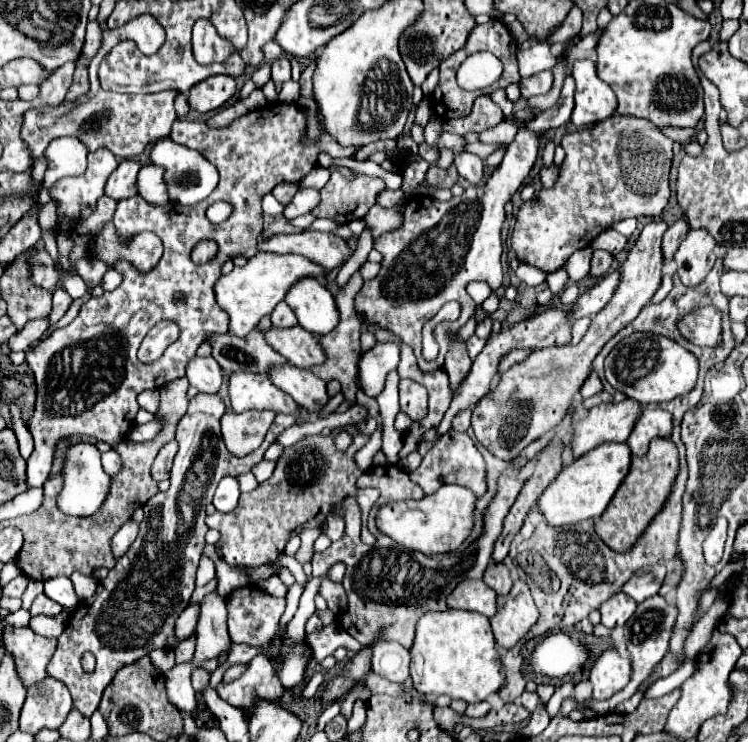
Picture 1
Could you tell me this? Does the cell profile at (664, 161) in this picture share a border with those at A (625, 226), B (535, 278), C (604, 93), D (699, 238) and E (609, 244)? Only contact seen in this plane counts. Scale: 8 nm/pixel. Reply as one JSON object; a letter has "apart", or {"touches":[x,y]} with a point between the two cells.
{"A":{"touches":[622,219]},"B":{"touches":[534,266]},"C":{"touches":[596,122]},"D":"apart","E":{"touches":[598,234]}}

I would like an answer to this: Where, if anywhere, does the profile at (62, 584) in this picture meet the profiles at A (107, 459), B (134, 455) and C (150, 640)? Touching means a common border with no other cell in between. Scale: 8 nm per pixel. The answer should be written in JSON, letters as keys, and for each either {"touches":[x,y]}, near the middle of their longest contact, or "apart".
{"A":"apart","B":{"touches":[58,576]},"C":{"touches":[74,607]}}

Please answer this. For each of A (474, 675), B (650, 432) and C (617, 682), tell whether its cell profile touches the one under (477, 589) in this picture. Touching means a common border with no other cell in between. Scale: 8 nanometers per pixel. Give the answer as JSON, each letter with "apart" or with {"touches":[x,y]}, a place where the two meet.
{"A":{"touches":[470,610]},"B":"apart","C":"apart"}

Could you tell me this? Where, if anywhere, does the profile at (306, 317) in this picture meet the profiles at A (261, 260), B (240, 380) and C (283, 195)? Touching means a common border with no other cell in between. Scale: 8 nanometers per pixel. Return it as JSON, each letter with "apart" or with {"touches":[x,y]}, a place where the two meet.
{"A":{"touches":[300,280]},"B":"apart","C":"apart"}

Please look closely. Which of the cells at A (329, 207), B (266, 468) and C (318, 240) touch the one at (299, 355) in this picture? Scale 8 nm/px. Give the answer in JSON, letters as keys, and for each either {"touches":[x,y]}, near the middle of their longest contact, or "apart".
{"A":"apart","B":"apart","C":"apart"}

